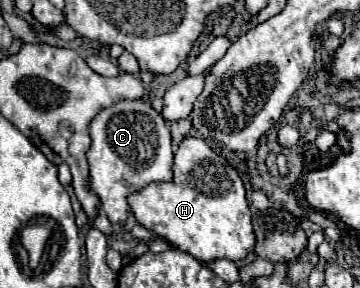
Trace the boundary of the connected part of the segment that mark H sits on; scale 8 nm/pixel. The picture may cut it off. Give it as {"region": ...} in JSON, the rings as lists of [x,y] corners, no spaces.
{"region":[[[187,137],[177,147],[173,181],[151,183],[139,193],[133,193],[129,197],[129,207],[137,223],[203,263],[215,259],[241,261],[255,245],[243,181],[221,155],[213,153],[211,147],[197,137]]]}

